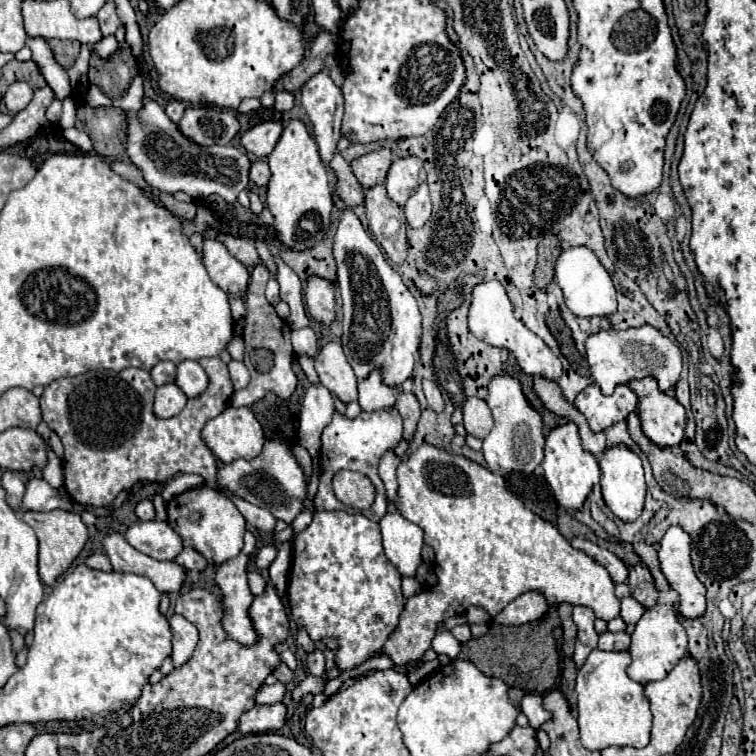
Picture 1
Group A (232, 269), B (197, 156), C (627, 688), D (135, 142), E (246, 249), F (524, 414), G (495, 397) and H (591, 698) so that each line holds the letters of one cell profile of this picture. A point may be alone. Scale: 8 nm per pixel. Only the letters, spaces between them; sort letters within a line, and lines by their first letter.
A
B D
C H
E
F G

